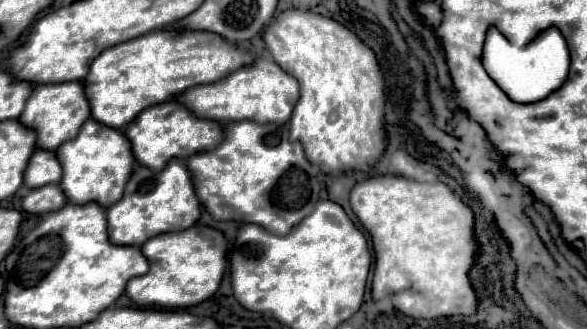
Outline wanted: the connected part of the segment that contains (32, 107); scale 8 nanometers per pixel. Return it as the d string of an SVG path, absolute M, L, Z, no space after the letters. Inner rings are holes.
M57 82L57 84L37 84L33 88L33 94L27 100L23 114L19 116L19 122L37 130L39 148L57 150L65 140L69 140L69 136L77 136L77 132L81 130L83 122L89 116L91 116L89 100L85 100L83 82Z

